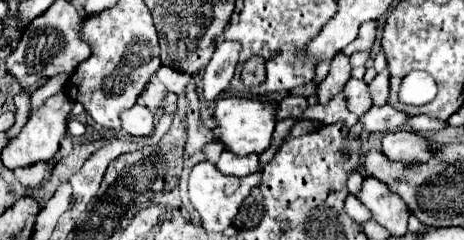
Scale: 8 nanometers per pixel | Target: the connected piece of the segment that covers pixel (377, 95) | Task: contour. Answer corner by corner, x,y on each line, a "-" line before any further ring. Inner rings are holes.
382,70
382,72
368,84
372,102
374,102
376,106
384,106
386,100
388,100
388,78
390,78
390,72
388,72
388,70

